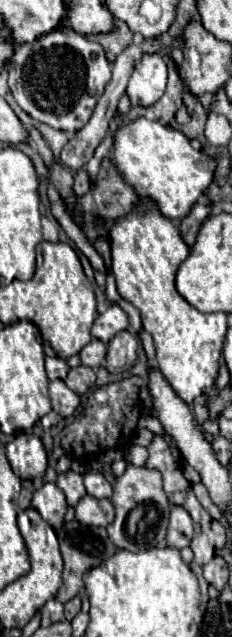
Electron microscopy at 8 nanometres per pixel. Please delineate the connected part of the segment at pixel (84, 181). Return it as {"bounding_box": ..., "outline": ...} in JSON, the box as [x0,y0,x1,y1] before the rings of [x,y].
{"bounding_box":[74,172,90,196],"outline":[[[78,172],[78,176],[74,176],[74,194],[82,196],[86,194],[90,188],[90,178],[86,172]]]}

